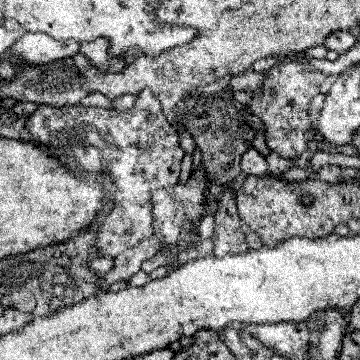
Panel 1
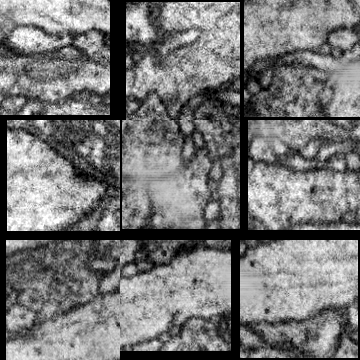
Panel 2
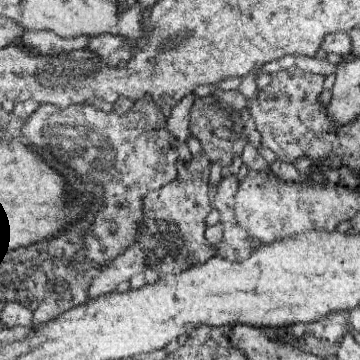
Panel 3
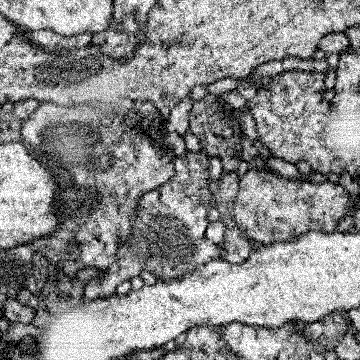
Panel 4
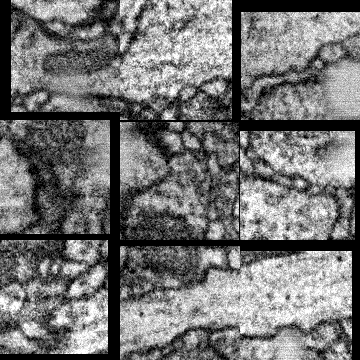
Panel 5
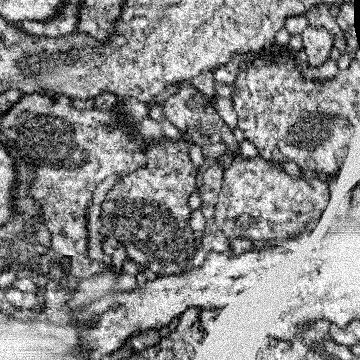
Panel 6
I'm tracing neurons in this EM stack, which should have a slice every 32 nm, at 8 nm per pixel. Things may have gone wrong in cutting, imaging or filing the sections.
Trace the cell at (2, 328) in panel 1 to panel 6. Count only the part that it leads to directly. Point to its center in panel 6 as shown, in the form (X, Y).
(16, 298)

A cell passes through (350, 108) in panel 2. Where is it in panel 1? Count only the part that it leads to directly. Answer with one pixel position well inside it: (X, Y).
(345, 107)

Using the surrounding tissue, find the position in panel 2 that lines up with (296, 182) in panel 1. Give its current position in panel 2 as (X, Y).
(303, 171)

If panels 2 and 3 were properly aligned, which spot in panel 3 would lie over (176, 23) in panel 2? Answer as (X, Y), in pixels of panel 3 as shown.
(170, 21)

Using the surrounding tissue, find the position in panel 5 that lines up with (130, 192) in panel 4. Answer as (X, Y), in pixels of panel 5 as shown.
(128, 193)

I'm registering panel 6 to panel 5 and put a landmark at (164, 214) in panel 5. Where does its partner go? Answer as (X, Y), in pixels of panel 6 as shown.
(146, 206)

